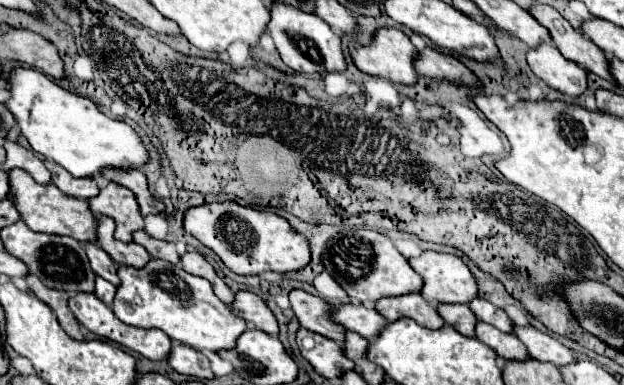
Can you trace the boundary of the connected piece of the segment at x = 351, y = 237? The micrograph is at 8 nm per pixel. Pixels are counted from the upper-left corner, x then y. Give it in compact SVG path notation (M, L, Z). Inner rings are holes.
M351 228L339 232L327 242L323 264L333 280L357 302L377 302L385 296L403 296L421 290L421 276L399 254L395 244L377 230Z

